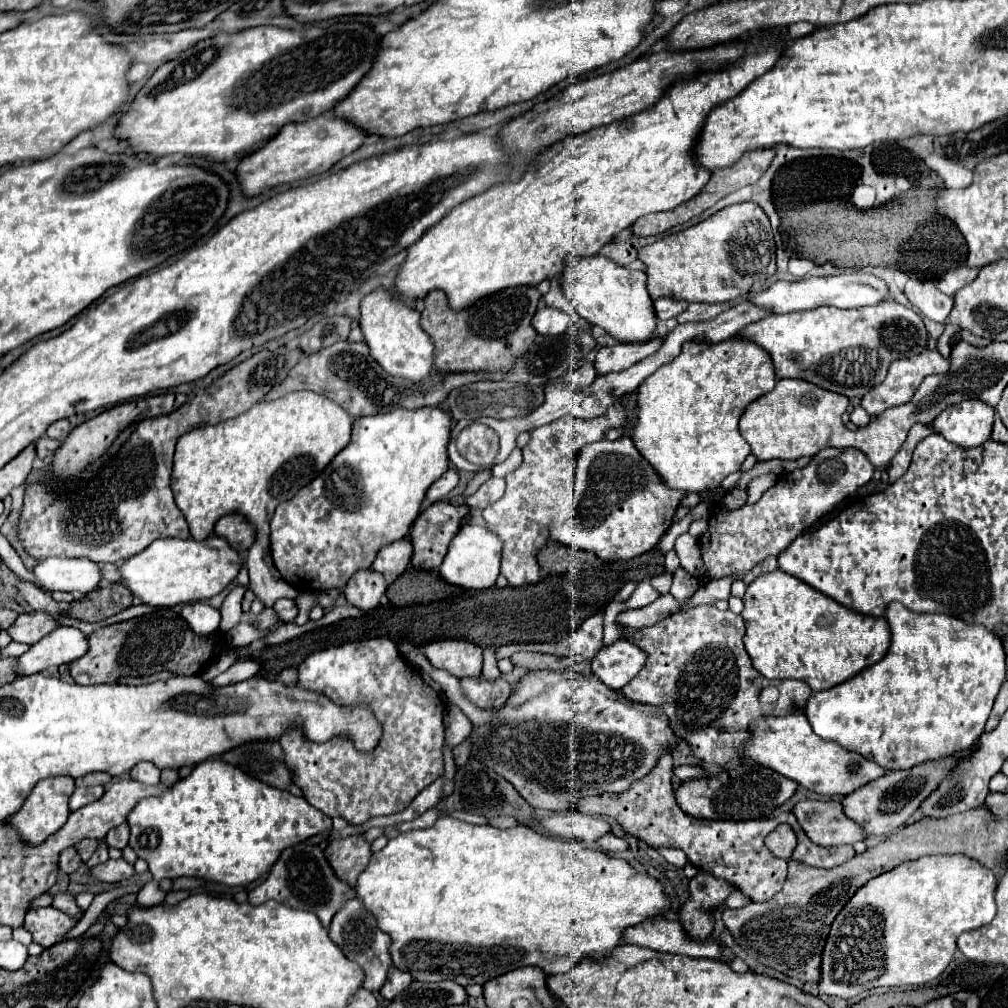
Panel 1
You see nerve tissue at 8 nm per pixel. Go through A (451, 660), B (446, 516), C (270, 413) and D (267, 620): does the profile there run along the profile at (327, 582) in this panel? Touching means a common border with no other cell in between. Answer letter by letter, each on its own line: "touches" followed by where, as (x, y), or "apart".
A: apart
B: touches (414, 521)
C: touches (289, 499)
D: apart

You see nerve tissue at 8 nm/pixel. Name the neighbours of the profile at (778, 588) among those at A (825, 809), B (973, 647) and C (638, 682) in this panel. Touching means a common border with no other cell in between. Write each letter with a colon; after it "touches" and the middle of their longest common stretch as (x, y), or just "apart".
A: apart
B: touches (865, 667)
C: touches (761, 673)

